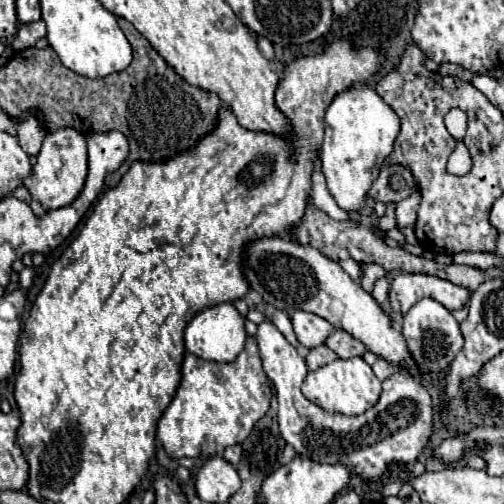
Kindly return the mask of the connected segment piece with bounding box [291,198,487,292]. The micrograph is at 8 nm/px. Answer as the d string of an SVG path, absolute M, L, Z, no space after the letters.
M309 198L307 200L307 210L305 210L305 216L301 220L301 224L293 226L291 228L291 238L299 240L301 244L309 244L313 248L317 248L319 252L323 252L325 256L329 256L331 260L347 260L347 258L353 258L357 262L375 262L375 264L381 264L385 270L391 270L391 272L407 272L407 274L431 274L431 276L437 276L437 278L443 278L443 280L449 280L453 284L459 284L459 286L465 286L467 290L477 290L477 286L487 280L487 276L479 270L479 268L469 268L469 266L457 266L457 264L449 264L449 266L443 266L443 264L437 264L433 260L425 260L421 256L411 256L409 252L401 250L401 248L391 248L385 244L383 238L379 238L377 234L373 234L369 228L365 228L363 224L355 222L355 220L343 220L343 222L337 222L333 220L327 212L319 210L313 200Z

